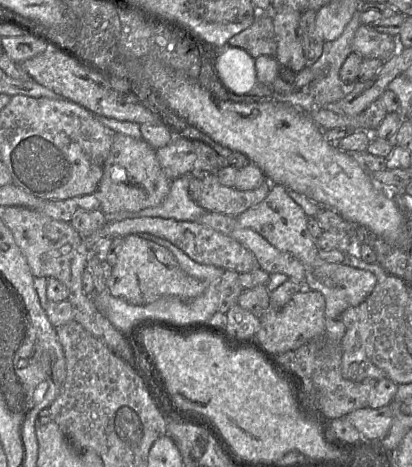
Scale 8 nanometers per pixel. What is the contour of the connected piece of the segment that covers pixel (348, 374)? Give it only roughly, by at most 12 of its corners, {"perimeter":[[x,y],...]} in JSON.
{"perimeter":[[362,345],[343,352],[341,375],[361,382],[385,373],[368,359]]}

